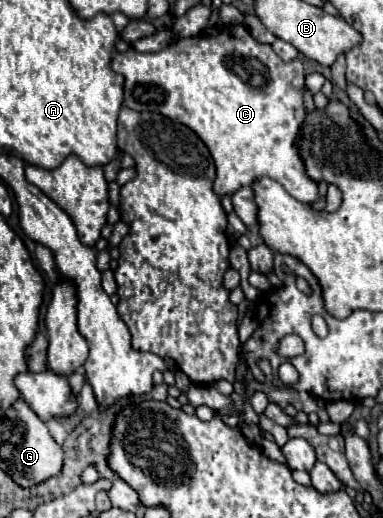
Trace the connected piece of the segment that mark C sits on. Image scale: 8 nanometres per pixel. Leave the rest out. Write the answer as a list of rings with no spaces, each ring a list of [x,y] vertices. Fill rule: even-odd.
[[[242,24],[224,26],[218,34],[198,34],[190,38],[176,38],[170,46],[158,52],[138,52],[128,48],[126,52],[116,52],[112,56],[112,70],[126,78],[124,82],[124,104],[130,110],[160,112],[170,120],[178,120],[194,130],[200,140],[208,146],[210,156],[216,166],[214,192],[226,196],[240,186],[250,186],[256,178],[268,176],[284,186],[284,190],[300,202],[312,204],[320,198],[318,184],[306,176],[302,168],[302,158],[294,140],[298,140],[298,128],[306,118],[306,108],[302,102],[304,88],[304,68],[302,62],[284,62],[276,56],[270,44],[260,44]]]

